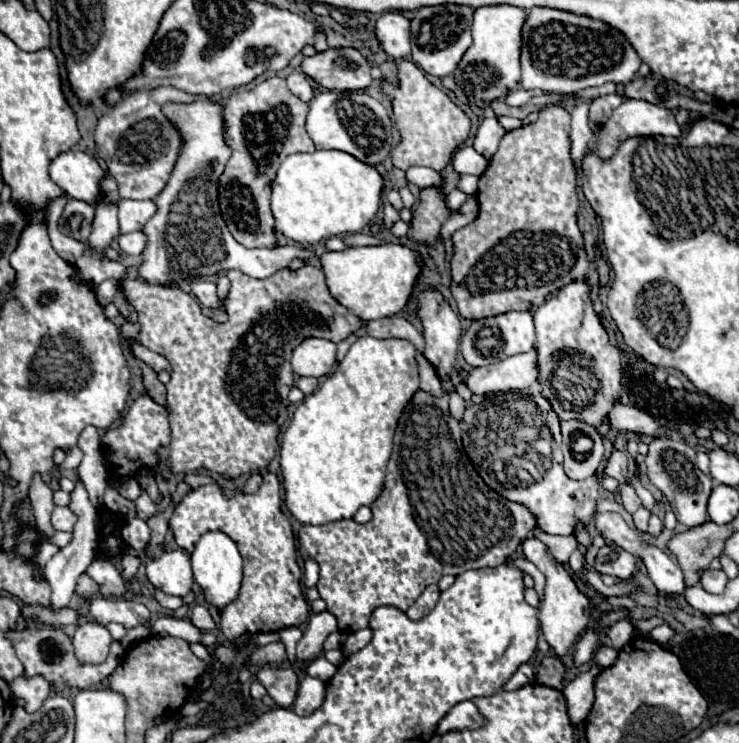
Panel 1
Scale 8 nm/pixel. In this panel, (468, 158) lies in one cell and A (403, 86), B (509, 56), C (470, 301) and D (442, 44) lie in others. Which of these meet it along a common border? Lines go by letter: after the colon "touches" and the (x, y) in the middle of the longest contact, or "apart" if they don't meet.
A: touches (457, 150)
B: apart
C: touches (486, 167)
D: apart

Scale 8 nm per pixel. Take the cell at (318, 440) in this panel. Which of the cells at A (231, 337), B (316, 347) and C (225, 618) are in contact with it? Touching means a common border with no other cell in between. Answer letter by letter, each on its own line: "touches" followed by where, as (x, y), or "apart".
A: touches (279, 443)
B: touches (330, 373)
C: touches (282, 489)

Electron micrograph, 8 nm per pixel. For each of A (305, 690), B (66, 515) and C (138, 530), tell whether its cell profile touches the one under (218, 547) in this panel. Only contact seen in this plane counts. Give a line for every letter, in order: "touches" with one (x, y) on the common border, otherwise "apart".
A: apart
B: apart
C: apart

